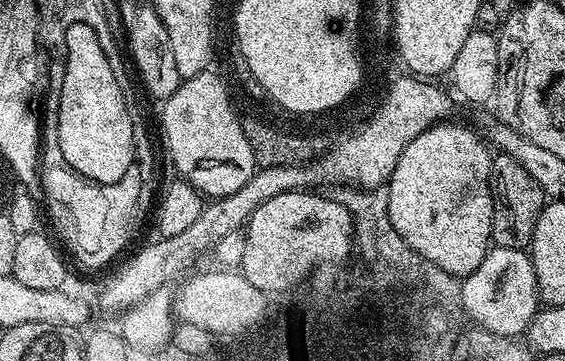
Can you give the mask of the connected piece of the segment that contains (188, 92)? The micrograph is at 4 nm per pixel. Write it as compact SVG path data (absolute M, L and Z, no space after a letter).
M212 71L184 78L175 95L160 106L159 137L168 160L170 157L177 168L176 176L195 186L198 193L209 199L239 191L258 168L256 159L249 153L251 145L229 114L220 77L221 73Z

